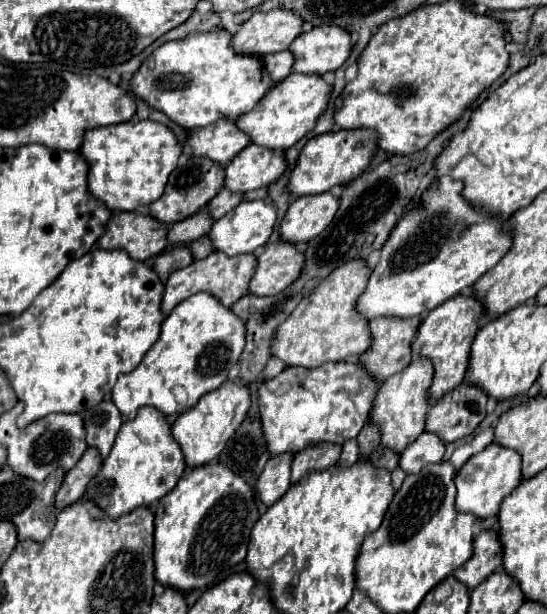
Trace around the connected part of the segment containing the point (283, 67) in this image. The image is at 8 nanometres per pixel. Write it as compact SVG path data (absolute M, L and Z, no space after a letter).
M287 50L277 52L277 54L269 54L269 56L261 56L261 60L263 60L263 70L271 76L273 82L279 82L291 74L293 56Z

